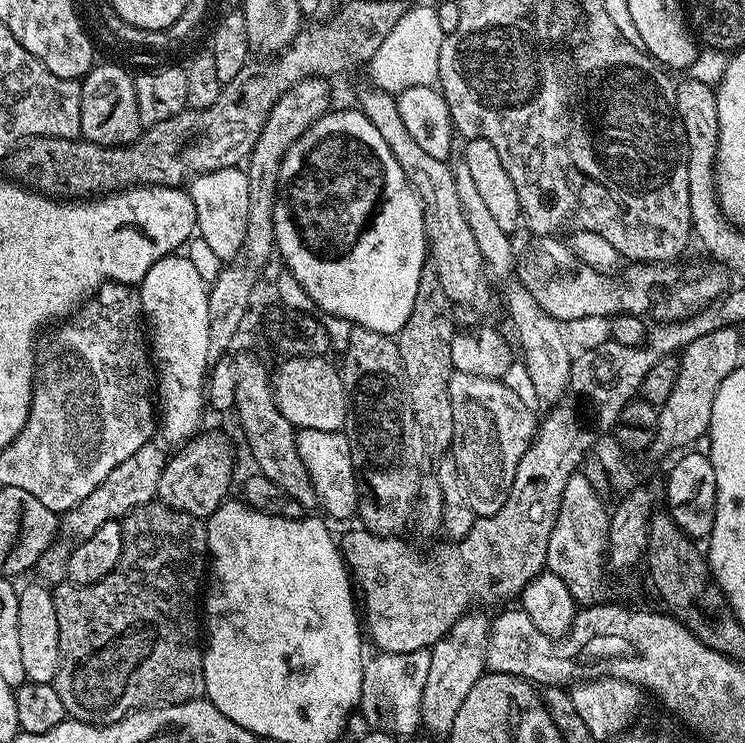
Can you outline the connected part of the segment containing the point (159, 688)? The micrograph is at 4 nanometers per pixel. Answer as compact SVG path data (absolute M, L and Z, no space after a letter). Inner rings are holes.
M161 502L144 504L134 509L120 520L122 530L122 554L118 558L118 566L93 584L73 584L65 582L52 588L54 598L54 614L58 614L58 642L60 657L58 658L58 674L54 681L58 690L58 698L62 698L65 713L73 720L81 720L87 724L113 724L126 718L132 712L142 708L155 708L166 704L185 704L204 696L206 678L204 677L204 649L202 647L202 585L206 580L206 565L209 563L208 529L205 521L192 517L188 513L168 508Z

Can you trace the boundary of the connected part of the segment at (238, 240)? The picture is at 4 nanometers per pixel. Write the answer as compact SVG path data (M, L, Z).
M243 167L223 168L193 176L187 185L188 197L194 202L199 239L205 240L222 262L232 261L246 237L249 213L248 174Z

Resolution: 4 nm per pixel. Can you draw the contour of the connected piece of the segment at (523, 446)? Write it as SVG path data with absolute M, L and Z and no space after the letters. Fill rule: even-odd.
M453 371L448 393L450 410L454 410L450 455L456 460L473 513L489 516L502 510L510 494L518 462L536 435L538 416L500 378Z

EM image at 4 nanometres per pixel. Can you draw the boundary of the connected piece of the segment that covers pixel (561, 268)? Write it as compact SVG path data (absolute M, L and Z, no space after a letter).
M537 236L534 243L540 248L532 248L522 256L522 279L526 290L534 294L534 302L546 310L554 319L561 322L568 320L588 320L591 316L613 318L620 313L643 317L644 311L654 304L652 295L659 288L671 290L680 283L682 273L676 269L675 263L642 264L632 262L627 265L628 273L620 280L611 275L592 269L584 261L580 261L563 239L551 236Z

